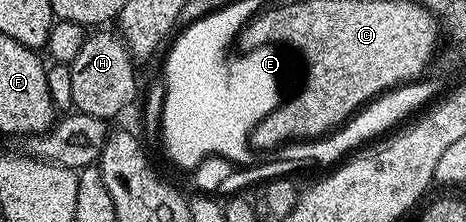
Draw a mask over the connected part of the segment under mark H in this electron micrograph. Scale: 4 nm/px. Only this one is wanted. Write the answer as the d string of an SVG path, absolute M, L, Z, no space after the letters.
M97 29L86 38L75 61L68 64L71 73L71 101L82 115L113 121L120 111L125 111L137 95L137 71L135 60L129 53L120 34L113 35L109 29Z

